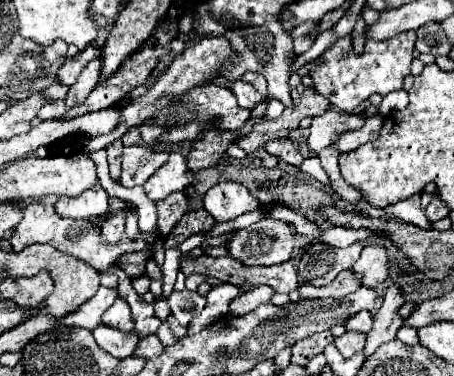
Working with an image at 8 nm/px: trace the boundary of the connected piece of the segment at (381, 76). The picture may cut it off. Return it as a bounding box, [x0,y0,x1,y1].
[310,31,416,113]

